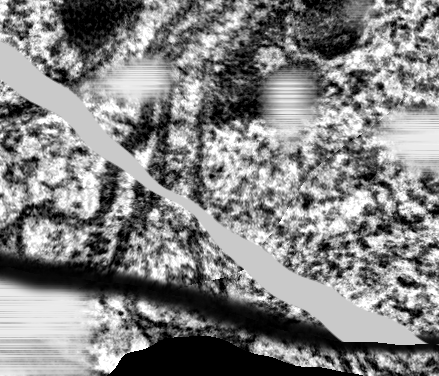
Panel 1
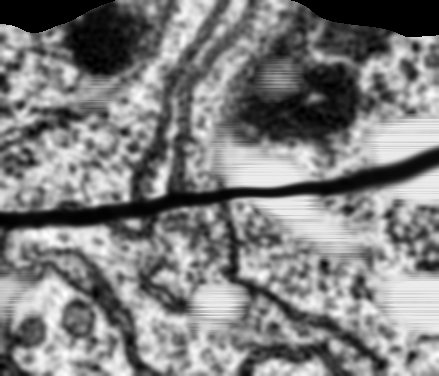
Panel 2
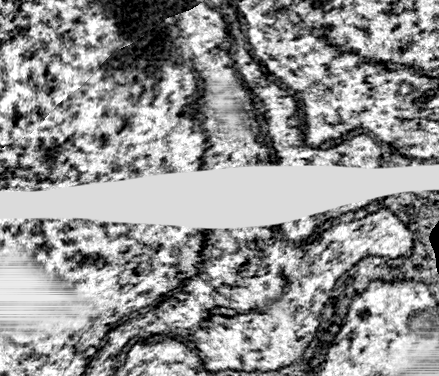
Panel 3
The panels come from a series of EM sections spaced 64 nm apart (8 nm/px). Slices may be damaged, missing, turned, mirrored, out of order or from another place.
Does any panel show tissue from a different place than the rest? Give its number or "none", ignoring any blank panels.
none

